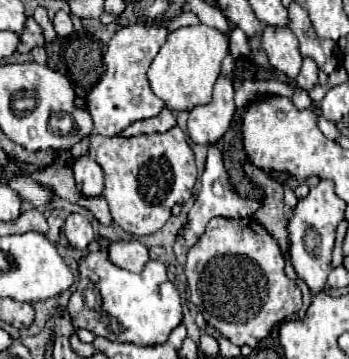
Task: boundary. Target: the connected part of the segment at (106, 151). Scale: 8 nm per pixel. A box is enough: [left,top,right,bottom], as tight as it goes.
[88,126,198,236]

